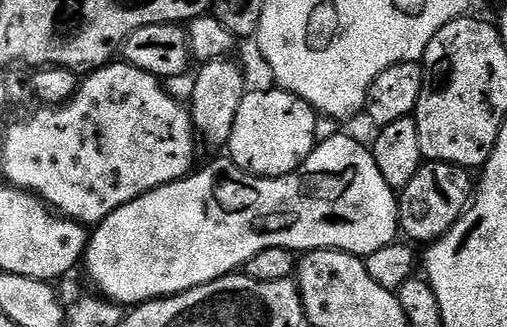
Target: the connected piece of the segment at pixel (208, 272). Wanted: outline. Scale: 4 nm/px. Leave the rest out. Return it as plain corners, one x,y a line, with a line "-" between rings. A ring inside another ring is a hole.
333,134
329,139
318,141
317,145
313,147
313,151
311,152
311,156
307,156
307,160
304,164
301,165
298,170
295,172
291,172
287,176
283,176
282,178
258,178
255,174
248,174
245,170
240,170
236,164
228,157
222,156
218,162
213,162
210,166
205,167
203,170
201,168
194,169
193,173
189,175
187,178
181,178
178,182
172,182
171,184
167,184
166,186
161,186
158,190
153,190
149,194
143,195
141,198
135,199
131,204
127,204
123,208
119,208
115,211
111,216
107,216
102,222
97,223
95,229
92,231
91,237
89,239
89,244
85,248
85,256
83,259
83,270
86,270
89,273
89,278
91,281
97,285
96,293
98,295
104,296
108,301
116,302
125,308
132,308
134,306
139,306
143,302
151,302
154,298
169,298
173,294
181,294
185,290
190,290
191,288
195,288
196,286
202,286
203,284
207,284
211,280
215,280
216,278
222,278
225,274
232,274
234,272
240,271
244,266
247,265
248,262
251,261
255,256
259,256
259,252
267,252
267,248
287,248
288,250
292,250
294,252
308,252
311,250
342,250
343,252
347,252
348,254
355,254
358,258
364,260
369,257
369,255
374,254
375,252
379,252
379,248
383,248
384,246
394,245
398,241
399,238
399,202
396,197
391,196
391,191
389,189
389,185
387,184
387,180
383,180
383,176
377,173
377,165
375,164
375,156
373,155
372,149
368,145
365,146
361,142
356,142
353,138
348,138
345,134

